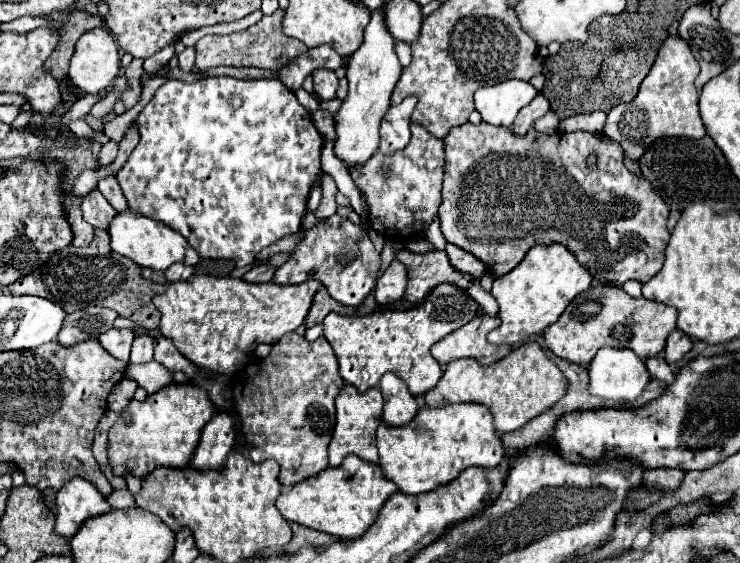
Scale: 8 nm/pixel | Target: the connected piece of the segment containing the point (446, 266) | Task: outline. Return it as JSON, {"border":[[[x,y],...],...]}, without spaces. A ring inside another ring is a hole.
{"border":[[[409,250],[397,252],[397,260],[407,266],[409,282],[405,290],[405,298],[413,304],[419,304],[431,288],[437,284],[449,282],[459,288],[469,288],[473,282],[473,276],[465,272],[457,272],[451,264],[445,252],[425,252],[425,254],[413,254]]]}

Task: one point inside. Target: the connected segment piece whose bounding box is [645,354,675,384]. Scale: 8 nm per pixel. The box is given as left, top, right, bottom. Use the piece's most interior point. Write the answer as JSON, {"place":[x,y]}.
{"place":[657,366]}

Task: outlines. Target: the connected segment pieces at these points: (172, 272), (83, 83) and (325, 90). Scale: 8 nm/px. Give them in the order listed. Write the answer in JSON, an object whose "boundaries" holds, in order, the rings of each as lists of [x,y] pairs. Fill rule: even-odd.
{"boundaries":[[[[177,262],[177,264],[173,264],[173,266],[169,266],[169,268],[165,270],[167,282],[187,280],[191,274],[193,274],[193,266],[187,266],[187,264],[181,264],[181,262]]],[[[101,26],[85,32],[75,44],[69,78],[87,94],[105,92],[119,74],[119,46],[111,32]]],[[[319,68],[319,70],[315,70],[315,72],[313,72],[315,94],[317,94],[317,98],[321,98],[321,100],[331,100],[331,98],[335,98],[337,82],[339,82],[339,78],[335,76],[335,72],[333,72],[333,70]]]]}

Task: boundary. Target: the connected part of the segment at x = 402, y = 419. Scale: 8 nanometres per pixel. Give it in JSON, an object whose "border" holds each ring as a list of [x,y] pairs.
{"border":[[[385,374],[379,382],[379,390],[383,394],[385,406],[383,406],[383,420],[389,426],[401,426],[413,420],[417,414],[417,398],[409,394],[407,384],[399,380],[395,374]]]}

